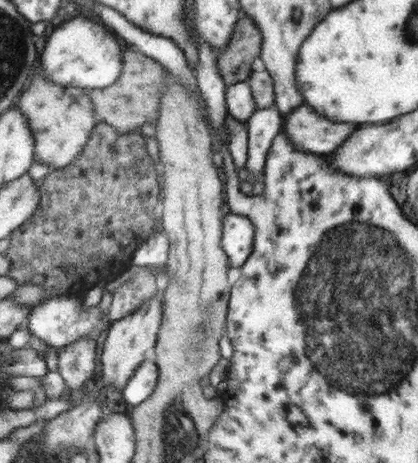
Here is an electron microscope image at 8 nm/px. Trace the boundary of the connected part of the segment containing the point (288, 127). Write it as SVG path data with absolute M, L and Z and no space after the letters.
M305 105L282 115L282 129L285 137L298 146L303 153L326 155L342 147L357 126L347 123L333 123L315 115Z

